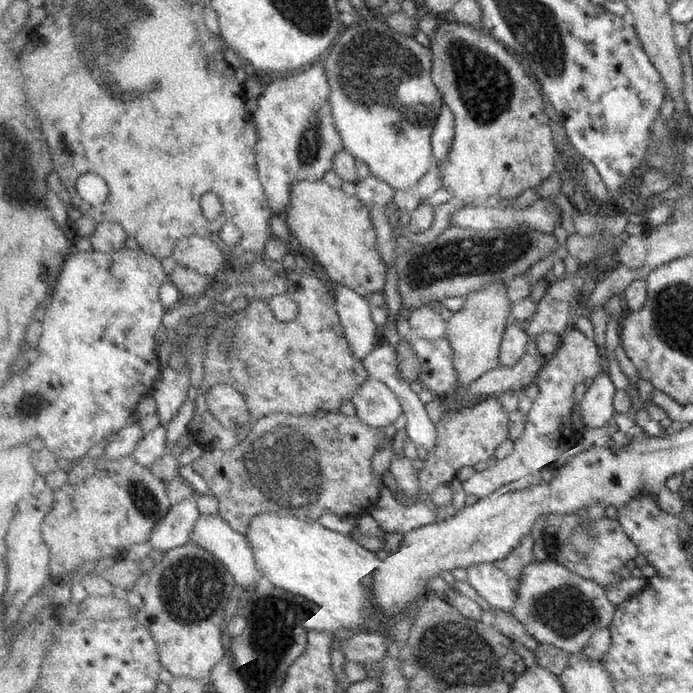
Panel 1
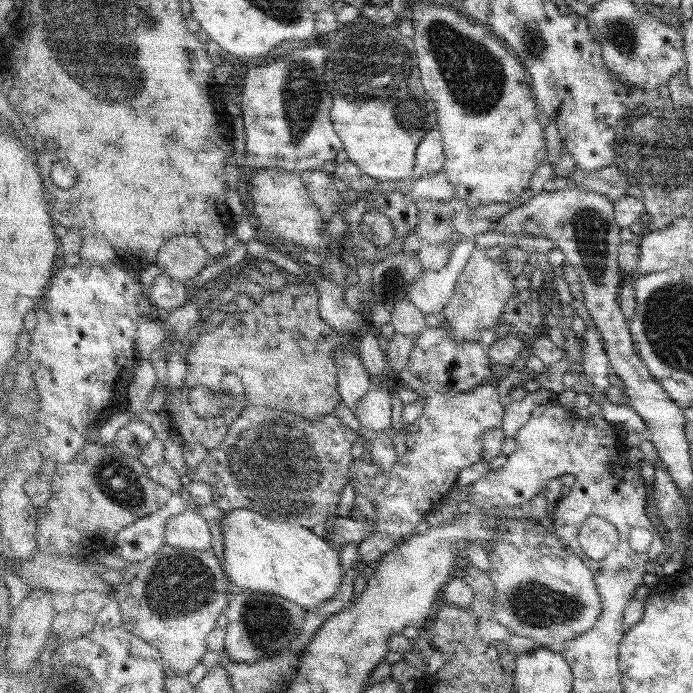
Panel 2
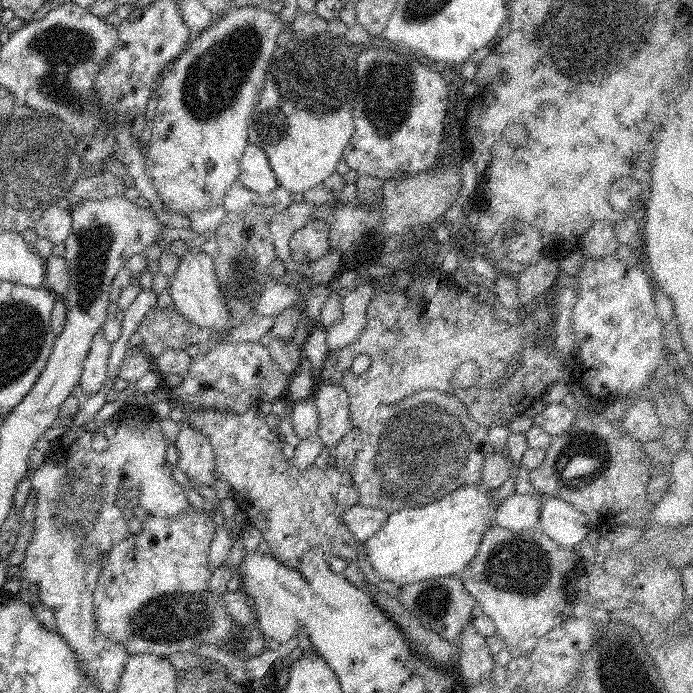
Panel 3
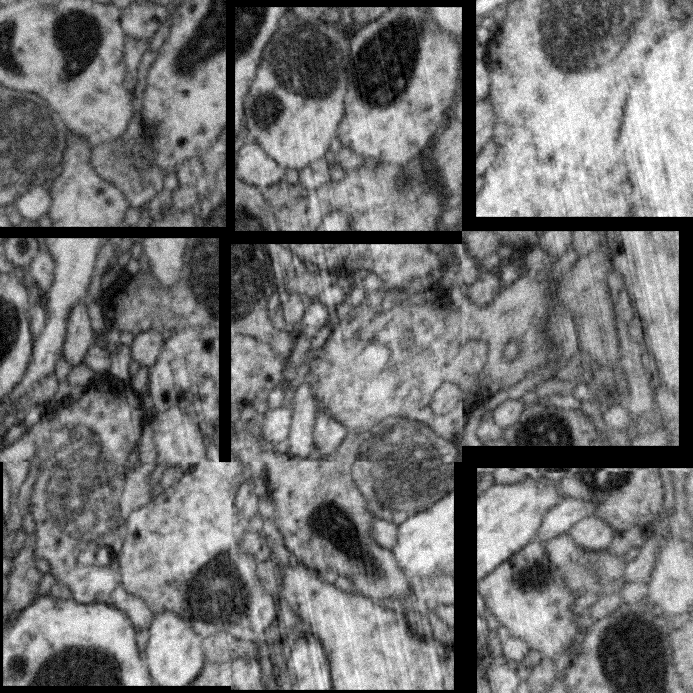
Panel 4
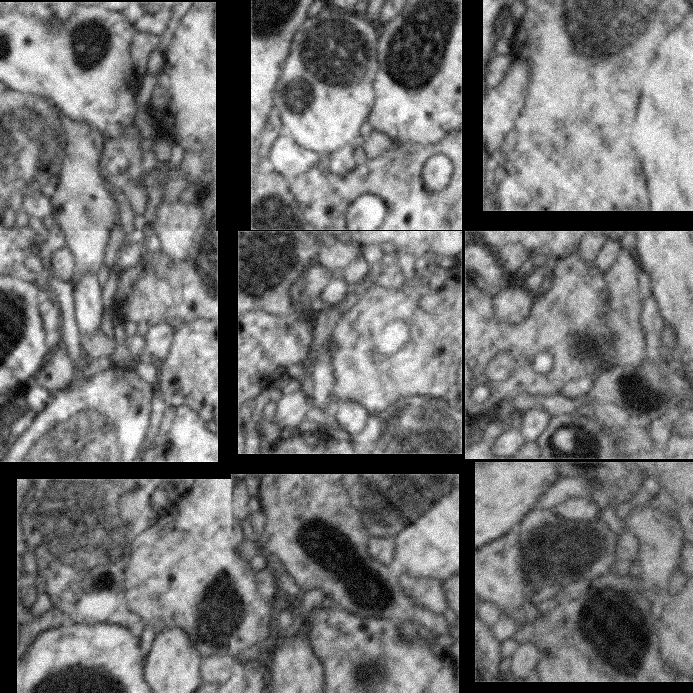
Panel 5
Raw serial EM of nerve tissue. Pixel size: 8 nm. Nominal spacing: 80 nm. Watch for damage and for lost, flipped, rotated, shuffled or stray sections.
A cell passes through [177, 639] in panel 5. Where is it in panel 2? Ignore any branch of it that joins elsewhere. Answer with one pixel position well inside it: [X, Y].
[542, 680]

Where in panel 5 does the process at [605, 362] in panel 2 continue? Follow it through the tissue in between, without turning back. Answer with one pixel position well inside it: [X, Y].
[88, 306]

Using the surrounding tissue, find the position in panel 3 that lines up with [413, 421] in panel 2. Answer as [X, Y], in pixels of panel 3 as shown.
[273, 436]

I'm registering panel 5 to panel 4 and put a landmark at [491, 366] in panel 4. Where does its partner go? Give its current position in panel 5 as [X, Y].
[522, 378]

